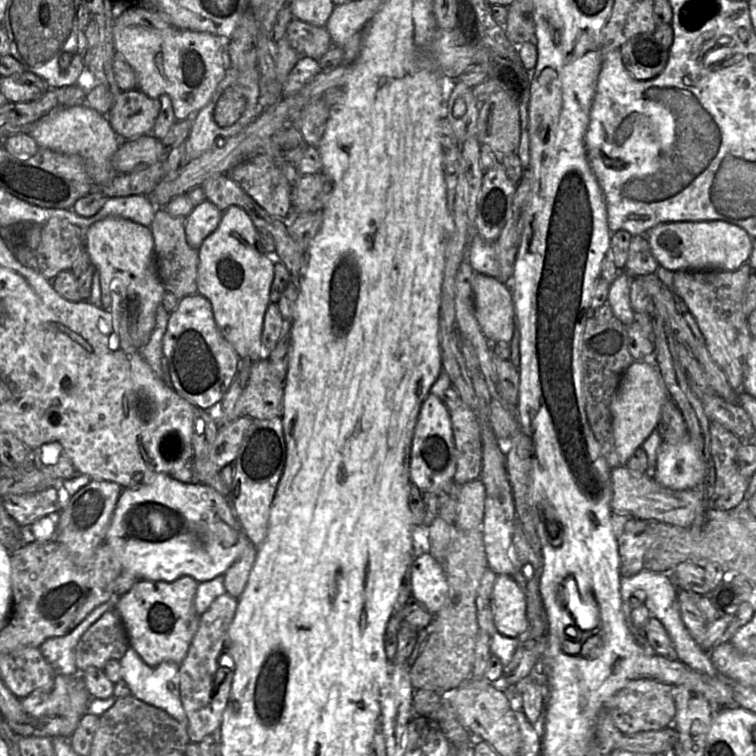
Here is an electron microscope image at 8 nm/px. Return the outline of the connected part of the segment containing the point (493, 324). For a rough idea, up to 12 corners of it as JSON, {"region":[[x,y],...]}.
{"region":[[474,272],[475,314],[492,343],[510,342],[515,309],[509,287]]}

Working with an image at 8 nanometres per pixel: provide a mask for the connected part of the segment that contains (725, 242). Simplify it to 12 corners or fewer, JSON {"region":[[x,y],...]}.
{"region":[[720,220],[645,235],[660,267],[737,270],[753,241]]}

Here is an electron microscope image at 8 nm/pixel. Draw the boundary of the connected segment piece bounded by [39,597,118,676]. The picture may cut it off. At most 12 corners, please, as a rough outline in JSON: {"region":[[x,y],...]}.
{"region":[[118,597],[93,609],[70,633],[46,639],[41,654],[56,674],[79,673],[75,649]]}

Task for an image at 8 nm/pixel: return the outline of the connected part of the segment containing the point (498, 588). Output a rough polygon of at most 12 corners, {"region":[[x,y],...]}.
{"region":[[512,575],[497,576],[491,605],[497,632],[528,625],[526,597]]}

